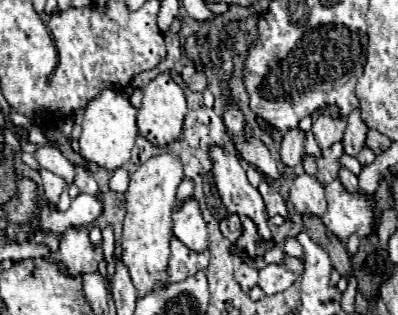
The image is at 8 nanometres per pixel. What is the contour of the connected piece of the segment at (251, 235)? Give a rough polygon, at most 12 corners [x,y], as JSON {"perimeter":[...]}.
{"perimeter":[[242,215],[244,233],[236,241],[236,253],[264,255],[274,241],[260,241],[250,217]]}

